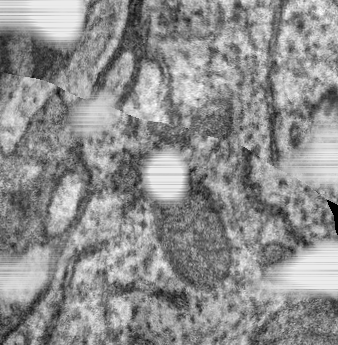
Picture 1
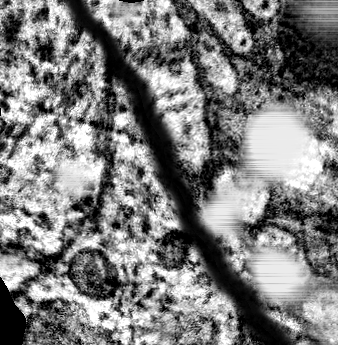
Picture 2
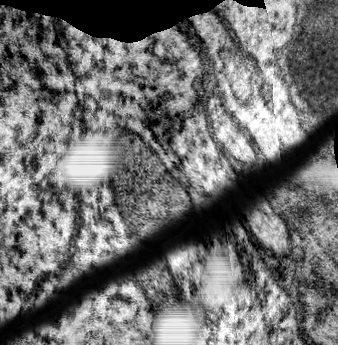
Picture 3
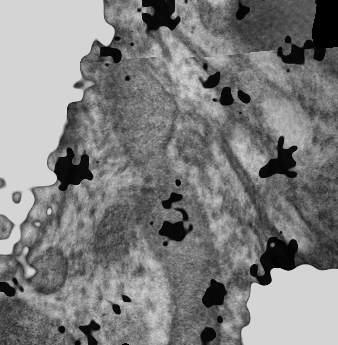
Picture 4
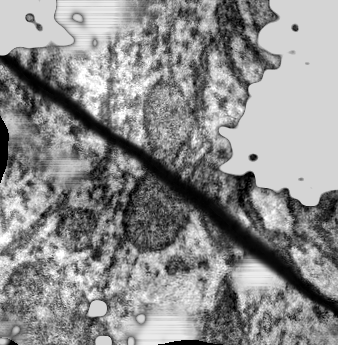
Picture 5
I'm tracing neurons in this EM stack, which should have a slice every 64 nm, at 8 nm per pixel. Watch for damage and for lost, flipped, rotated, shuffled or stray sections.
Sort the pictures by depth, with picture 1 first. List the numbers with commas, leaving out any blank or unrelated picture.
1, 5, 3, 4, 2

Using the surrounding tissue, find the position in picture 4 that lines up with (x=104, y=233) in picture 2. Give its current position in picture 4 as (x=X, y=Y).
(x=63, y=228)

